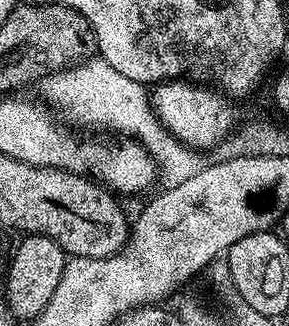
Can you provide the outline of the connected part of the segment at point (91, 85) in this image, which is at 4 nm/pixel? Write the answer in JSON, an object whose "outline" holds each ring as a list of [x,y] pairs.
{"outline":[[[92,57],[63,71],[54,71],[44,76],[38,87],[42,102],[54,108],[68,124],[100,127],[103,131],[120,131],[123,134],[120,136],[130,137],[141,144],[155,159],[164,188],[176,187],[181,185],[181,181],[189,181],[189,177],[193,177],[193,173],[201,173],[205,165],[205,159],[199,156],[202,154],[198,150],[186,147],[161,126],[155,116],[155,108],[151,105],[148,88],[117,73],[117,69],[113,69],[113,65],[109,65],[109,61],[102,57]]]}

